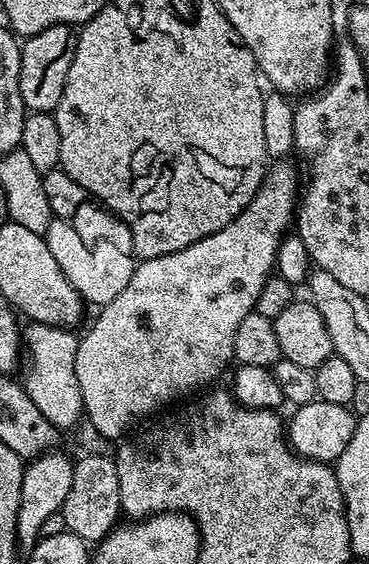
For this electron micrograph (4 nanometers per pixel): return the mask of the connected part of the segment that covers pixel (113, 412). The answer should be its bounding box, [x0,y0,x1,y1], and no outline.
[76,182,300,439]

